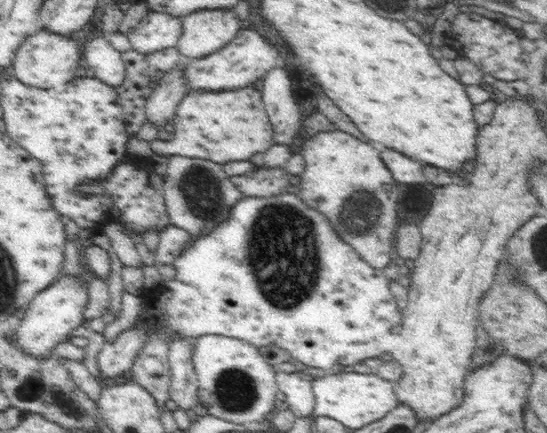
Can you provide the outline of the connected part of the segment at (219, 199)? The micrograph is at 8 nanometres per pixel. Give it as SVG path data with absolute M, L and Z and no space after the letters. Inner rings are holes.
M168 156L163 190L170 225L179 227L191 235L200 233L200 229L204 227L204 220L223 222L230 216L230 208L245 197L230 181L222 165L184 156Z

